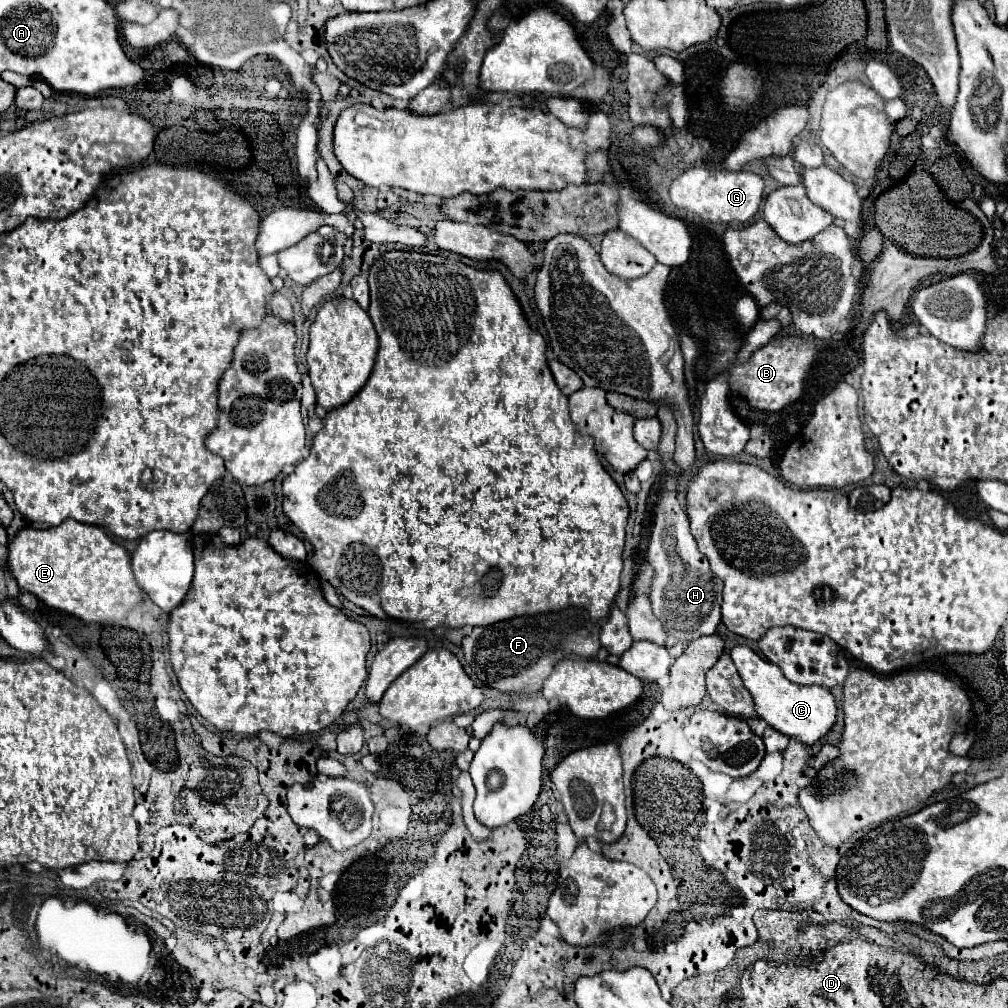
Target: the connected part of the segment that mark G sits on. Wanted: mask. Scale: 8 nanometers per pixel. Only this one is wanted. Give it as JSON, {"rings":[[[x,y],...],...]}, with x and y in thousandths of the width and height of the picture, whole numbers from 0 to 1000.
{"rings":[[[686,166],[678,174],[674,174],[666,188],[666,199],[674,207],[682,207],[693,213],[699,219],[709,221],[741,221],[751,211],[755,197],[757,197],[757,178],[745,170],[721,170],[721,168],[699,168],[699,166]]]}

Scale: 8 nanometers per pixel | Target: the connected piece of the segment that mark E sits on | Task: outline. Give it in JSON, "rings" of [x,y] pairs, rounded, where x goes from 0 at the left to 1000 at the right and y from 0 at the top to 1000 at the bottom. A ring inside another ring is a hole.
{"rings":[[[72,515],[63,517],[57,523],[49,523],[45,527],[23,523],[19,529],[9,537],[9,551],[7,551],[7,564],[11,572],[15,572],[21,586],[33,588],[39,596],[43,596],[47,602],[64,606],[68,610],[74,610],[76,614],[84,618],[96,618],[126,622],[126,611],[132,604],[139,604],[141,598],[147,592],[140,582],[136,580],[132,566],[130,566],[130,551],[110,533],[92,521],[82,521]]]}

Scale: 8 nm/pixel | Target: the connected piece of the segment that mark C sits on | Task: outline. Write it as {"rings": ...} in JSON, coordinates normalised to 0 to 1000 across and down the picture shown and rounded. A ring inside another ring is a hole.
{"rings":[[[729,640],[725,644],[725,654],[739,678],[739,682],[745,686],[751,709],[761,715],[767,723],[775,725],[777,729],[783,731],[795,731],[795,737],[807,739],[824,725],[824,721],[830,715],[830,697],[828,691],[822,684],[814,680],[791,680],[785,678],[777,666],[757,652],[753,652],[747,644],[741,640]]]}

